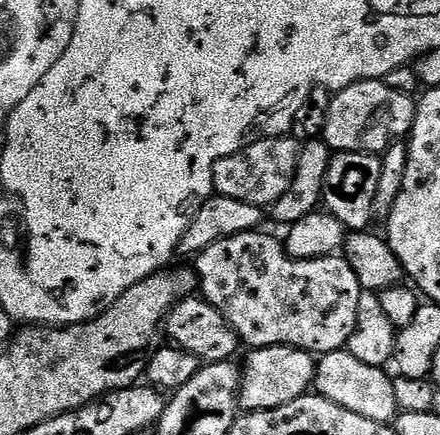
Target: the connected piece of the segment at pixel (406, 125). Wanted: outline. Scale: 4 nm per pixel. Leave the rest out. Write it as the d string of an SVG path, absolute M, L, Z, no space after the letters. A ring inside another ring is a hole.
M365 79L348 85L331 99L334 100L326 111L326 124L320 135L334 153L384 153L399 141L405 140L414 124L415 100L396 89L388 89L386 82L380 79Z

